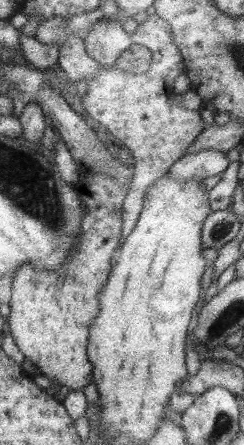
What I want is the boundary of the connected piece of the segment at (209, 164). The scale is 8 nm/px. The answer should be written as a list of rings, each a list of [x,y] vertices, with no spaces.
[[[203,149],[183,155],[166,173],[175,180],[203,180],[225,171],[228,163],[225,153],[215,149]]]

